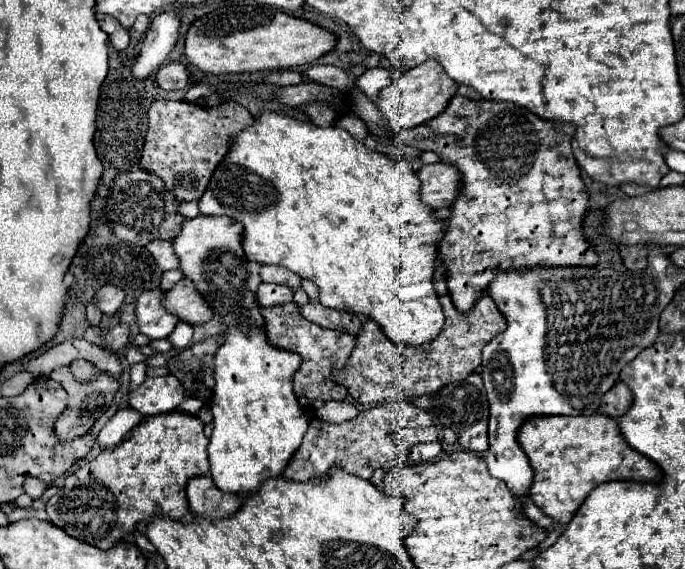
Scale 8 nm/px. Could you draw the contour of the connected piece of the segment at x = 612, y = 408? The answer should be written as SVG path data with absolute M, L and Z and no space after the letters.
M618 383L614 385L614 389L610 389L610 393L606 393L606 397L602 399L602 415L620 419L632 405L632 391L628 389L626 383Z

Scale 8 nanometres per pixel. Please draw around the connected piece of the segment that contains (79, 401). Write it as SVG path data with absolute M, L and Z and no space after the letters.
M68 365L56 369L50 377L56 379L56 381L60 381L60 385L62 385L62 387L66 389L66 393L70 395L70 401L68 401L66 411L64 411L64 413L58 417L58 421L54 423L54 433L58 435L58 441L60 441L60 443L72 441L72 439L78 439L78 437L86 435L86 433L92 429L94 421L110 407L116 391L120 389L120 383L118 383L116 379L110 379L110 377L108 377L106 373L102 373L102 371L98 373L96 381L92 381L92 383L88 383L88 385L80 385L78 381L74 381Z

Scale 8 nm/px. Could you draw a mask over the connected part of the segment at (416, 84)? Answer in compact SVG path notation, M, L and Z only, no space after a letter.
M434 59L424 61L422 65L404 71L398 79L394 79L384 91L382 91L382 99L376 101L376 105L380 107L380 111L388 117L388 125L392 131L398 129L408 129L408 127L416 127L436 115L440 115L450 99L456 95L458 85L446 75L446 71L442 69L442 65Z

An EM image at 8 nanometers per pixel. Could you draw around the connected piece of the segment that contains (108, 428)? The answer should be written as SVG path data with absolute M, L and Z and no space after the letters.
M122 407L114 413L114 417L104 425L104 429L100 431L96 443L100 449L104 447L112 447L118 445L122 441L122 437L126 437L126 433L130 429L134 429L138 423L144 421L144 415L134 411L132 407Z

